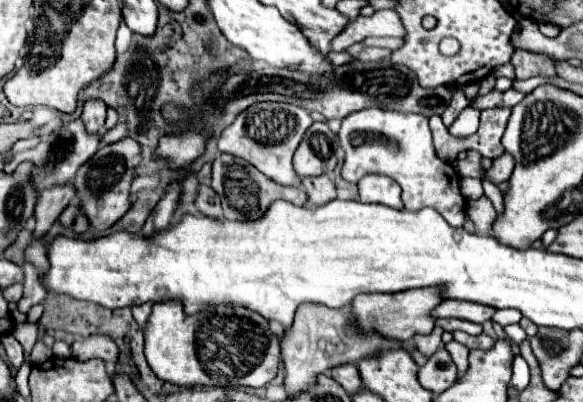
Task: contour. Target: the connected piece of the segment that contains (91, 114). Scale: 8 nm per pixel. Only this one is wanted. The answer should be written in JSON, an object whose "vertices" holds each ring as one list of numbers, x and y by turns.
{"vertices":[[87,100,83,104,83,114,81,120,85,122,87,132,99,132,105,124,105,102,103,100]]}

